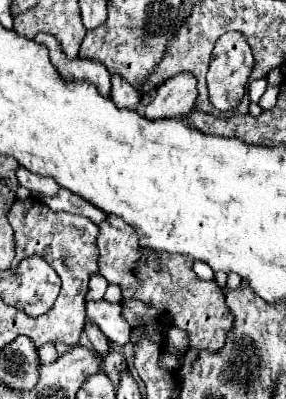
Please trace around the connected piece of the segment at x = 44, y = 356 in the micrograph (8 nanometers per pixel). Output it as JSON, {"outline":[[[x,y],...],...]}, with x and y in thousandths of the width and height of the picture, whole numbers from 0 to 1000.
{"outline":[[[154,865],[133,875],[133,900],[140,900],[140,915],[168,915],[182,905],[203,900],[203,885],[196,885],[196,870],[189,865]]]}

